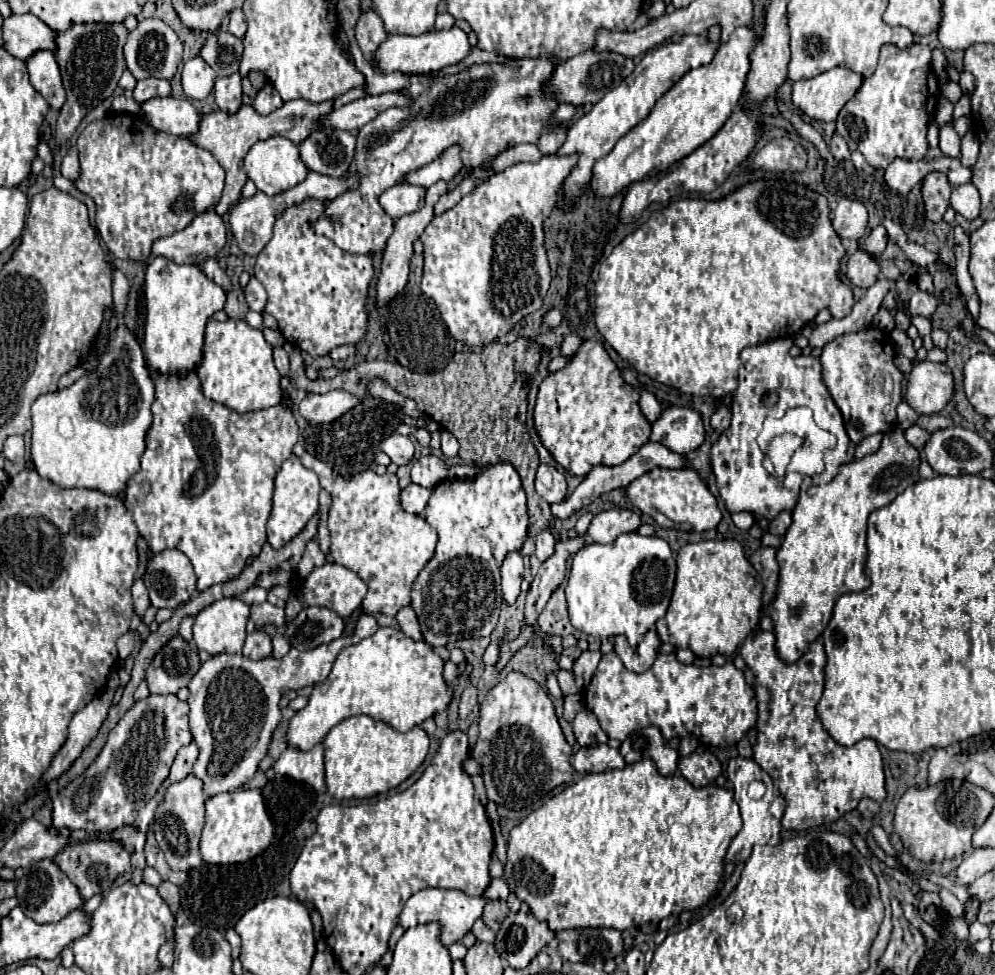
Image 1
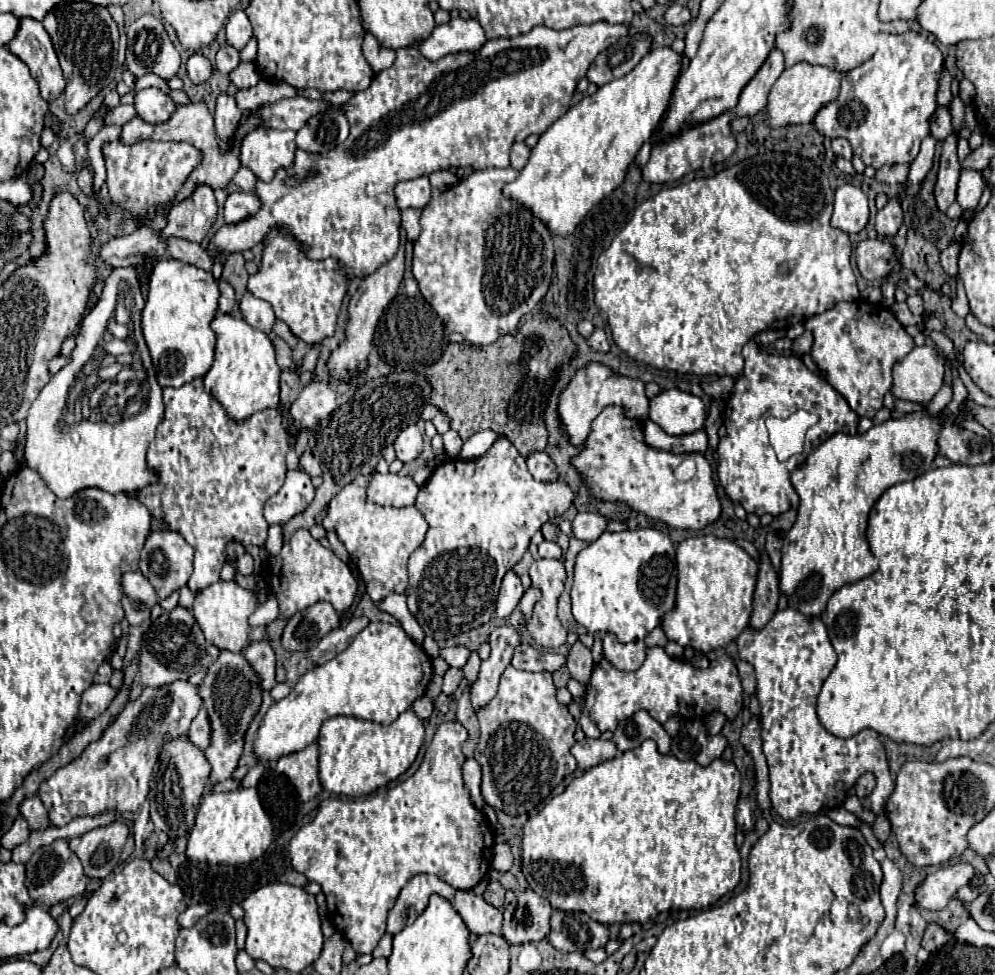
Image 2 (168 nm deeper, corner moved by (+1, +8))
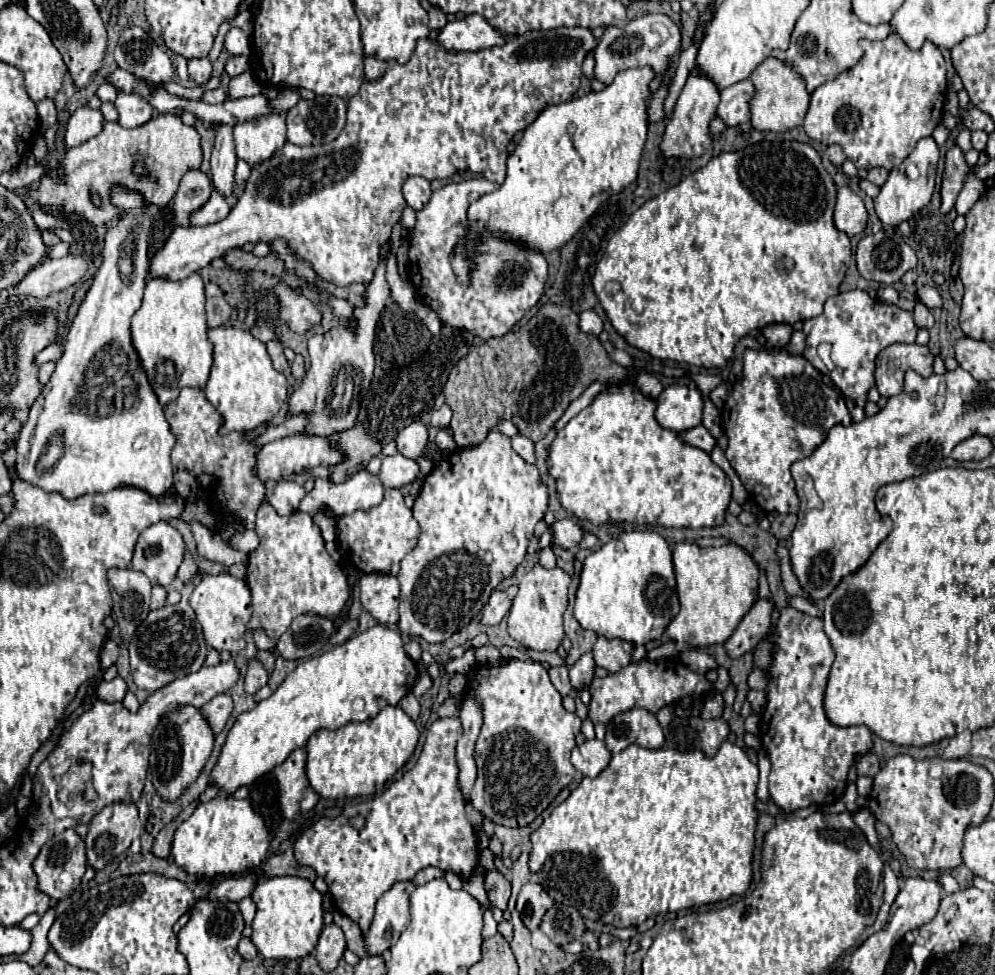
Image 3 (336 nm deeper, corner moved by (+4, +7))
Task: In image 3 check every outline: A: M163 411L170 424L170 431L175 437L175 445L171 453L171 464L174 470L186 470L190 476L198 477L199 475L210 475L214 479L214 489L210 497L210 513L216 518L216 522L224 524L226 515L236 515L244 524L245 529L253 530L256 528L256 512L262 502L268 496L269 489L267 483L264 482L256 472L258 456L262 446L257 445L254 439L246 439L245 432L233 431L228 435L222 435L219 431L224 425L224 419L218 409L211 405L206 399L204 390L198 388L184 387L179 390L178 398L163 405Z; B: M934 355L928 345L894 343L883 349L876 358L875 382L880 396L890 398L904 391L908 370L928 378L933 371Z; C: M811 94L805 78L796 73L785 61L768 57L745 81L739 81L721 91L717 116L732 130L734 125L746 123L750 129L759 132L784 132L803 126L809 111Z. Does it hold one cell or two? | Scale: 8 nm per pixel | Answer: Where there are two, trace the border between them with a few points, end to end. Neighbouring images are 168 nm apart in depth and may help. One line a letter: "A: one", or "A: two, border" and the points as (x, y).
A: one
B: one
C: two, border (749, 78), (754, 88), (750, 106), (749, 125)

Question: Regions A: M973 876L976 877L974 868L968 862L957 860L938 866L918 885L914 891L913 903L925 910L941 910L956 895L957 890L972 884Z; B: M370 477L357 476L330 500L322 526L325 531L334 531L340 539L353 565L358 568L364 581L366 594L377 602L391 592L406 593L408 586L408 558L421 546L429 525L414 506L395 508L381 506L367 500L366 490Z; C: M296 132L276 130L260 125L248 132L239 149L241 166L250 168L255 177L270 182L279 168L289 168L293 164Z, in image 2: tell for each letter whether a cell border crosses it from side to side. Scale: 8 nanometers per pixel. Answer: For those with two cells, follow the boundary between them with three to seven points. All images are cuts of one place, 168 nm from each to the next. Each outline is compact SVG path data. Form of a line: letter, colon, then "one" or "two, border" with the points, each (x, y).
A: one
B: one
C: one

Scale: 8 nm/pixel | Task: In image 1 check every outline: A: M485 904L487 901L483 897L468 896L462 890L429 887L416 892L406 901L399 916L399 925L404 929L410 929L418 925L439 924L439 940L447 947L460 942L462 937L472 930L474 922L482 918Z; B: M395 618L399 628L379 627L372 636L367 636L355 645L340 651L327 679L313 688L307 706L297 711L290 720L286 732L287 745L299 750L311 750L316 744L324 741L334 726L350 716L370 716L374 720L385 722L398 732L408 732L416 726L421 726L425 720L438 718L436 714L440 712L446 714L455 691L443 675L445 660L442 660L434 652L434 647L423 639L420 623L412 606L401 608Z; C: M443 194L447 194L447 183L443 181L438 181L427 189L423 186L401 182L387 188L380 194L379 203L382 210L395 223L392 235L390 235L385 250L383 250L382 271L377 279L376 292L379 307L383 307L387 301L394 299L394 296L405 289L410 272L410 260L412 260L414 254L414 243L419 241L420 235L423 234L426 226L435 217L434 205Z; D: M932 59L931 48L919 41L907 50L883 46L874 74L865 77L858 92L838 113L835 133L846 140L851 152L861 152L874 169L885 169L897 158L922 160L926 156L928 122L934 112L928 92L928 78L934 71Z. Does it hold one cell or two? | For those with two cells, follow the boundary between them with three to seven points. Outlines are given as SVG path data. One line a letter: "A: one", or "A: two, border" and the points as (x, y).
A: one
B: two, border (398, 628), (412, 639), (423, 639)
C: two, border (426, 189), (420, 208), (411, 213), (401, 215), (395, 221)
D: one

